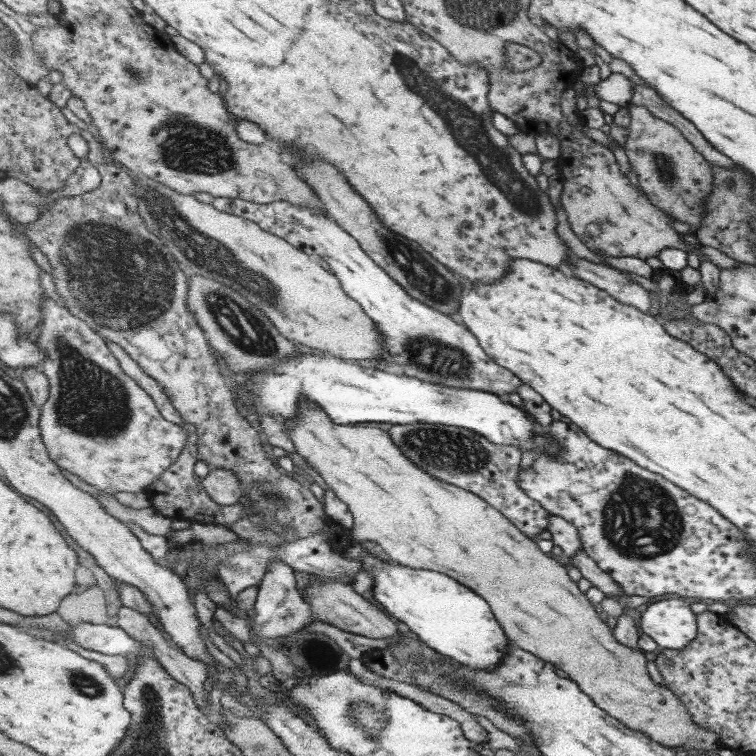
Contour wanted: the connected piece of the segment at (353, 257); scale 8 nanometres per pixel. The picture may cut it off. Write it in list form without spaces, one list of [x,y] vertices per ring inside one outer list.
[[[214,198],[215,208],[256,222],[262,229],[288,240],[295,248],[320,256],[340,277],[345,292],[377,322],[385,344],[407,376],[457,389],[480,389],[501,398],[518,393],[523,381],[489,357],[480,341],[458,318],[439,312],[417,300],[365,252],[360,241],[349,234],[333,217],[289,201],[259,204],[240,198]]]

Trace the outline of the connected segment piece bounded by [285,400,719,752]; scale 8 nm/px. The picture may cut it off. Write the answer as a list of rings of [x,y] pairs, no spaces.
[[[305,400],[301,402],[301,416],[285,423],[289,436],[296,444],[296,452],[308,461],[328,488],[343,499],[354,514],[353,539],[378,543],[388,557],[400,565],[443,572],[461,580],[461,584],[469,584],[475,592],[481,592],[481,596],[493,604],[493,612],[497,612],[497,620],[501,620],[509,640],[513,640],[519,648],[541,656],[541,660],[557,664],[571,676],[571,680],[581,684],[583,692],[589,692],[601,708],[605,708],[611,716],[617,716],[629,728],[641,730],[665,746],[691,746],[701,748],[699,752],[719,749],[719,736],[712,729],[703,730],[703,725],[699,728],[683,706],[683,700],[679,700],[675,692],[653,682],[641,648],[621,644],[613,632],[613,623],[597,614],[587,592],[581,592],[577,582],[567,574],[567,567],[561,565],[558,559],[554,560],[552,555],[541,552],[537,540],[525,536],[504,513],[474,492],[423,472],[391,440],[389,432],[381,428],[335,424],[329,416],[325,416],[325,410]]]

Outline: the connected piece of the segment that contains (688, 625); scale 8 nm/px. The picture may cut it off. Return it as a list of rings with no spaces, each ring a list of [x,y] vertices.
[[[676,598],[650,604],[640,616],[640,630],[652,636],[661,649],[681,650],[699,636],[700,627],[691,606],[682,598]]]

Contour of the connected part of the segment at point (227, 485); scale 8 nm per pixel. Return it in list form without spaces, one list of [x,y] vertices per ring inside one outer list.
[[[213,470],[203,479],[202,487],[222,505],[234,505],[245,496],[238,474],[231,470]]]

